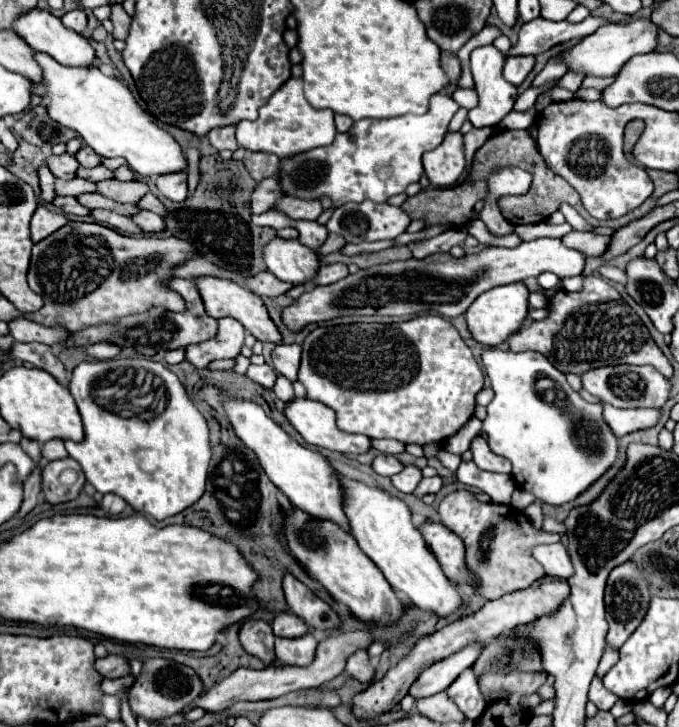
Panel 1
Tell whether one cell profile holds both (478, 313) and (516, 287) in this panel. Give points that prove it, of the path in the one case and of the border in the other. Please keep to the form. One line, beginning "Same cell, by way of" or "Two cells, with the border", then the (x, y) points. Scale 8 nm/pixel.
Same cell, by way of (500, 305)

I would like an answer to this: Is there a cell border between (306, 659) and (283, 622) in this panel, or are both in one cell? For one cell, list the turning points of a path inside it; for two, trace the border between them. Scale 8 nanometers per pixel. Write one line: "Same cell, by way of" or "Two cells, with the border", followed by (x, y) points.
Two cells, with the border (276, 637), (282, 639), (297, 639), (301, 636), (305, 637), (311, 630)

